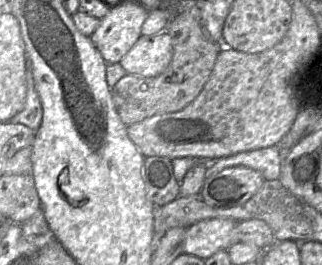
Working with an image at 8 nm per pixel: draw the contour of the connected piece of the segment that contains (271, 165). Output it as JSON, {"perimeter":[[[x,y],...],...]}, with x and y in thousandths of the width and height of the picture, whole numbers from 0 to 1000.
{"perimeter":[[[860,551],[745,574],[720,589],[658,600],[668,611],[643,630],[637,672],[686,649],[699,634],[761,626],[801,645],[820,679],[857,679],[873,653],[873,577]]]}

